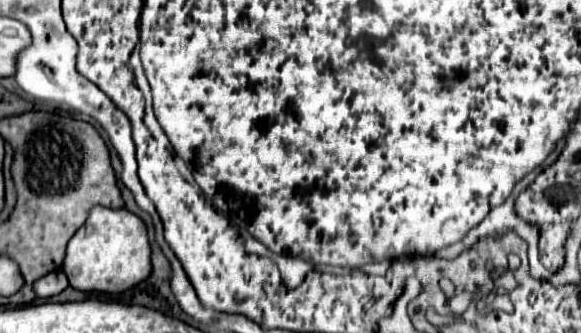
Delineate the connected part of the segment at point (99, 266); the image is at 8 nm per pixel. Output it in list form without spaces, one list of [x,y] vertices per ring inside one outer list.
[[[95,206],[87,222],[69,240],[63,272],[75,290],[83,292],[125,292],[151,274],[151,246],[145,222],[127,208],[113,210]]]

